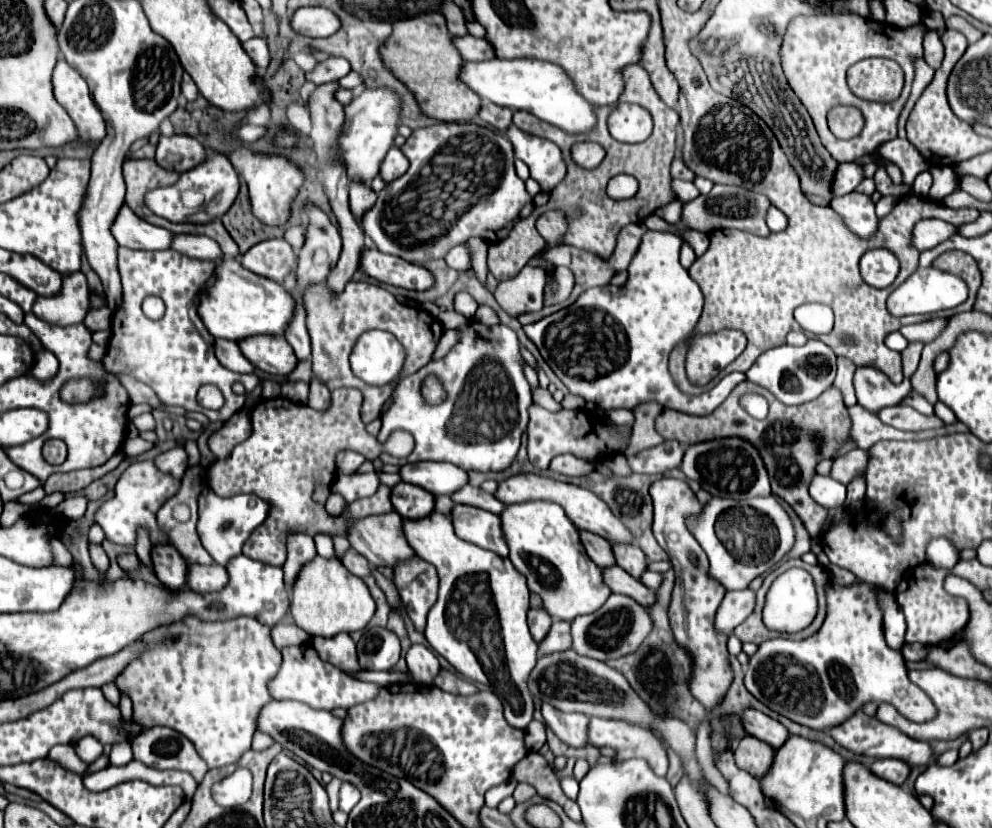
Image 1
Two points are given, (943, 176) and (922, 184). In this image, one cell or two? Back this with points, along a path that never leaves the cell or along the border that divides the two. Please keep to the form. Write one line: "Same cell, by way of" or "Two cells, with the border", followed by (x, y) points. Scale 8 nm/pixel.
Two cells, with the border (928, 198), (929, 191), (933, 186), (933, 176), (931, 175), (931, 173), (929, 173), (929, 170)

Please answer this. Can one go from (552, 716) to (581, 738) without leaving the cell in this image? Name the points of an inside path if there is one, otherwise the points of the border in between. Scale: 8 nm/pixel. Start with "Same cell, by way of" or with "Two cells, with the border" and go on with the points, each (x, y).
Same cell, by way of (569, 737)

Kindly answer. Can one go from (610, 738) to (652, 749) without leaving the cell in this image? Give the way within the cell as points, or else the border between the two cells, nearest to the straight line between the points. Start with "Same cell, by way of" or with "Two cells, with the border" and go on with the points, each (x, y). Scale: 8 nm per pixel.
Same cell, by way of (631, 744)

